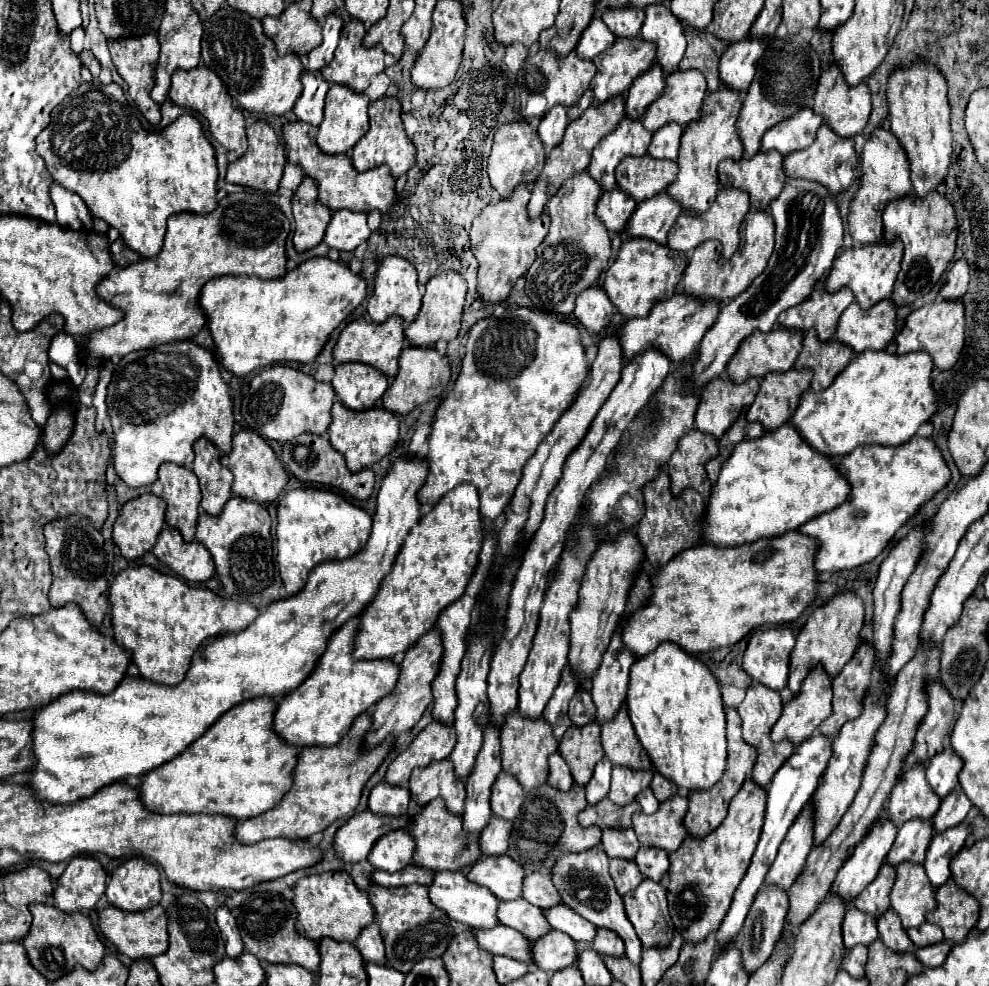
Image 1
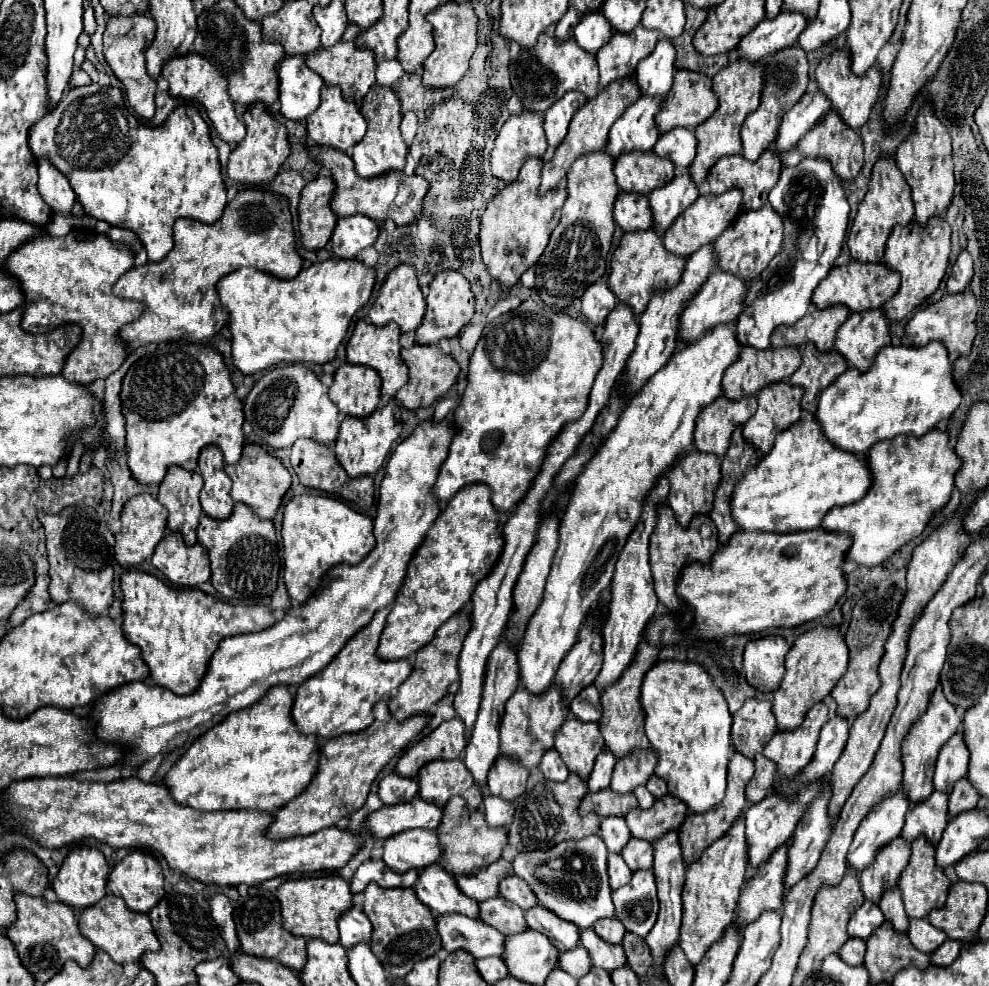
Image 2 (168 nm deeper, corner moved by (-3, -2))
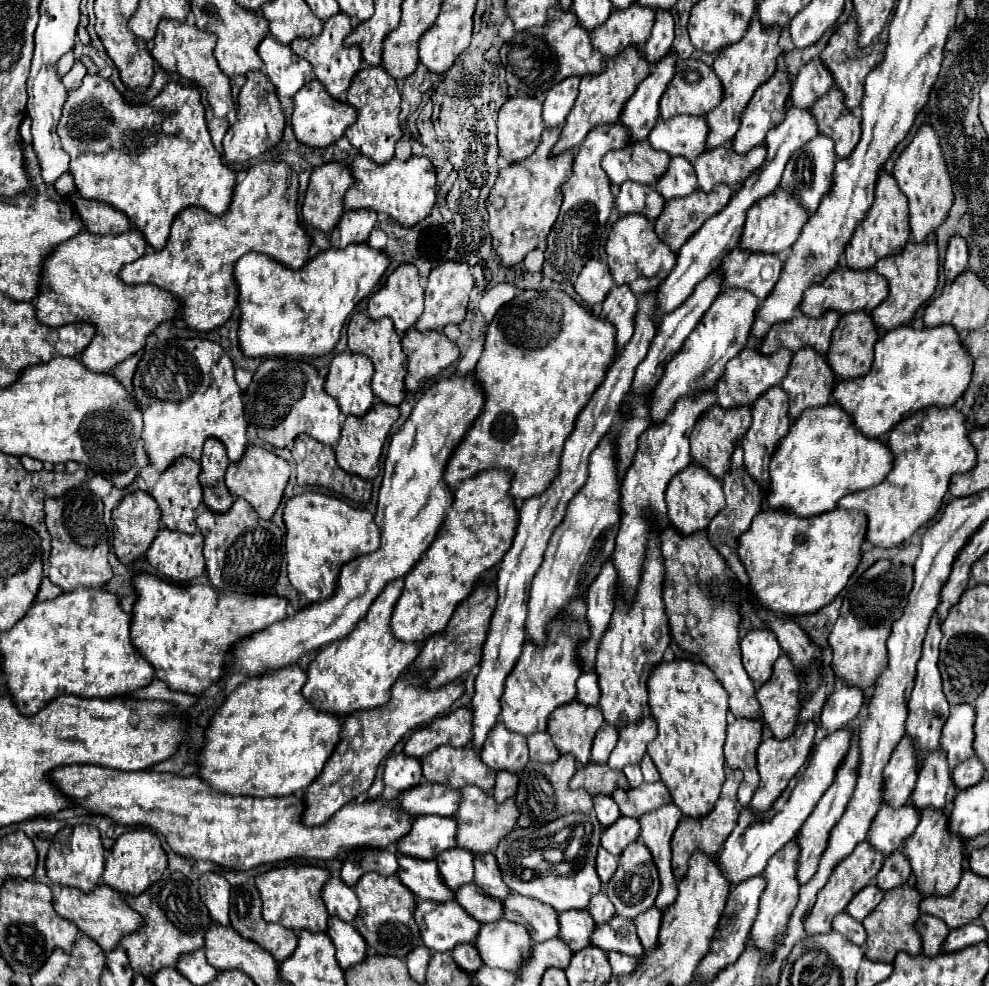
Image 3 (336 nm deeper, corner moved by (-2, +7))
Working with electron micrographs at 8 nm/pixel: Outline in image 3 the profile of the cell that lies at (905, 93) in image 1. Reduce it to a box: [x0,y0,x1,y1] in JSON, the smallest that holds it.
[892,125,952,243]

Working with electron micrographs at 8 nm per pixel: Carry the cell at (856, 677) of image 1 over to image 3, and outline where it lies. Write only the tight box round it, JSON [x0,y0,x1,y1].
[828,559,914,689]

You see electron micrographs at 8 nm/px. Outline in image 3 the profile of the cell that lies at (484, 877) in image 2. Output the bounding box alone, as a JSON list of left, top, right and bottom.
[436,847,474,891]

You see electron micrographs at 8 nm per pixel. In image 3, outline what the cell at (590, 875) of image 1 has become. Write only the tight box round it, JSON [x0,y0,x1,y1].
[494,813,602,911]

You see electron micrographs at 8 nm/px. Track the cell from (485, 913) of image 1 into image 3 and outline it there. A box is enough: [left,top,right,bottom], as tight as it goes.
[398,855,454,901]

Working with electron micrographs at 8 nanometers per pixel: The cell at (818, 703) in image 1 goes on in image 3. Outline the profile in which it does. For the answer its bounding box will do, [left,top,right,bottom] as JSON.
[748,723,816,813]

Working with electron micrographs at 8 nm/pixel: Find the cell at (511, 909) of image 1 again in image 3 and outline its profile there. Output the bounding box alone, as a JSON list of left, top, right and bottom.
[454,883,502,923]

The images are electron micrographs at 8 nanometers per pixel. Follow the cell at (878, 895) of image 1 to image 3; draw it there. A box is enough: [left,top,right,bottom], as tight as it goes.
[868,803,918,855]

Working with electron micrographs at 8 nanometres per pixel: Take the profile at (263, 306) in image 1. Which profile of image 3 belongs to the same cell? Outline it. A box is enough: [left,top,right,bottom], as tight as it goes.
[234,243,390,357]

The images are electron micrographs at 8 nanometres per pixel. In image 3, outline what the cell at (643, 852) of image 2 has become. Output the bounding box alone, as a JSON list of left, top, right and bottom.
[600,817,640,855]

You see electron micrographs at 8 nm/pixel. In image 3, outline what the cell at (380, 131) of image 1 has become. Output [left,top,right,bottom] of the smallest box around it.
[346,67,402,163]

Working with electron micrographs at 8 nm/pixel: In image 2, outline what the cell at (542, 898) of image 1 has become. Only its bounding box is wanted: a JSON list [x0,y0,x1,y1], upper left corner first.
[501,876,539,910]

